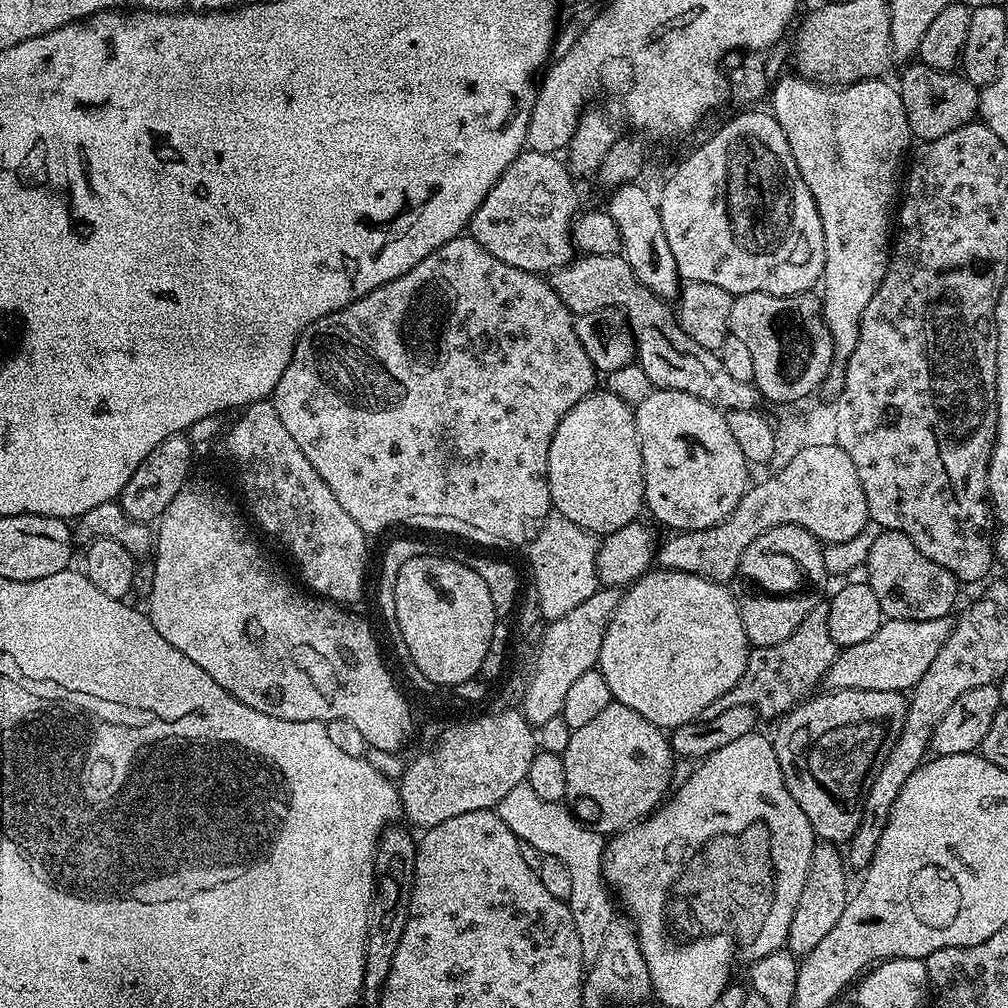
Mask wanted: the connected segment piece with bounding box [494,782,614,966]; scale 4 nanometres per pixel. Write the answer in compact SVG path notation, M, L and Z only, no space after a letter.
M527 782L514 786L514 790L510 790L510 794L506 794L506 798L502 798L502 802L496 805L494 810L500 815L502 822L506 822L506 826L510 826L512 833L520 841L526 842L529 849L531 849L530 847L537 848L542 855L553 856L558 863L564 864L565 870L568 871L566 903L570 914L574 914L574 926L578 930L578 942L582 942L582 958L585 965L592 965L602 950L604 932L610 930L610 922L614 915L614 909L612 909L614 900L610 895L608 885L604 882L605 837L588 827L587 824L583 824L581 820L577 820L563 803L545 802L542 798L538 798L538 793Z

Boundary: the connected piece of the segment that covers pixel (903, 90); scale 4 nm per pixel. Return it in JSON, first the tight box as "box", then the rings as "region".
{"box":[898,63,982,141],"region":[[[912,63],[901,74],[898,91],[906,110],[908,131],[915,139],[917,136],[917,141],[942,138],[942,134],[950,134],[950,130],[958,130],[977,119],[982,99],[981,89],[975,88],[959,71],[939,72],[925,64]]]}

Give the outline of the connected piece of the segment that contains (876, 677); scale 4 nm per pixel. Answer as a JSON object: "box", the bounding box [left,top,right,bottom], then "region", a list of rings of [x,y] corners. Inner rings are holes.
{"box":[822,615,954,693],"region":[[[951,615],[942,618],[930,618],[929,620],[889,620],[885,619],[881,624],[878,634],[866,638],[866,642],[858,642],[849,648],[840,648],[834,660],[834,666],[824,675],[822,684],[825,689],[835,690],[845,688],[846,690],[890,690],[891,692],[907,693],[920,681],[922,674],[930,670],[938,650],[946,646],[946,638],[950,638],[954,627]]]}

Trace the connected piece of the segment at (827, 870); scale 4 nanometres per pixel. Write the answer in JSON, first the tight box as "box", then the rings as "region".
{"box":[786,842,850,957],"region":[[[827,842],[817,843],[810,858],[810,870],[806,874],[798,906],[794,910],[794,918],[790,918],[786,947],[793,956],[804,957],[807,952],[814,950],[814,946],[818,946],[818,942],[822,942],[822,938],[826,938],[826,934],[830,934],[830,930],[834,930],[838,918],[842,918],[842,910],[846,910],[848,905],[848,875],[850,872],[841,849]]]}

